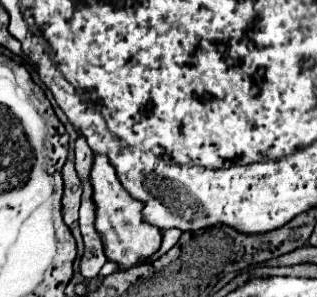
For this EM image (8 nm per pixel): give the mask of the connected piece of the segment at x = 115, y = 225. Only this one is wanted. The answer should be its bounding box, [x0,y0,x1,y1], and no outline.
[91,156,161,270]

